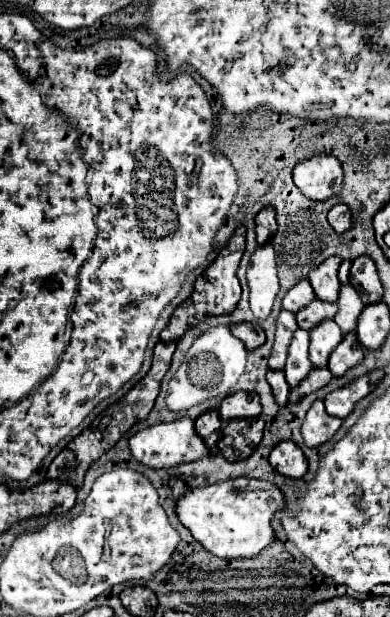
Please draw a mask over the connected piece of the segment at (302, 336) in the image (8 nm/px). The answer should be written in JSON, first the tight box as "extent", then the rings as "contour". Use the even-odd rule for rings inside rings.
{"extent":[285,329,313,387],"contour":[[[297,329],[293,335],[293,341],[289,345],[289,357],[285,363],[285,377],[291,387],[299,385],[307,373],[313,369],[309,361],[309,331]]]}

